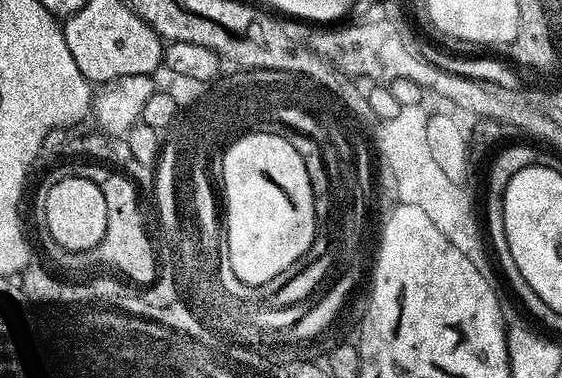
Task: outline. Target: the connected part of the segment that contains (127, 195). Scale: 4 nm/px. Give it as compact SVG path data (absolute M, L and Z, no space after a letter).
M111 172L102 185L107 209L107 227L105 236L92 250L87 250L87 258L96 258L103 266L112 266L126 281L132 284L150 284L157 275L157 250L151 247L151 238L147 235L147 226L143 223L143 214L139 211L139 190L123 175L123 172Z

